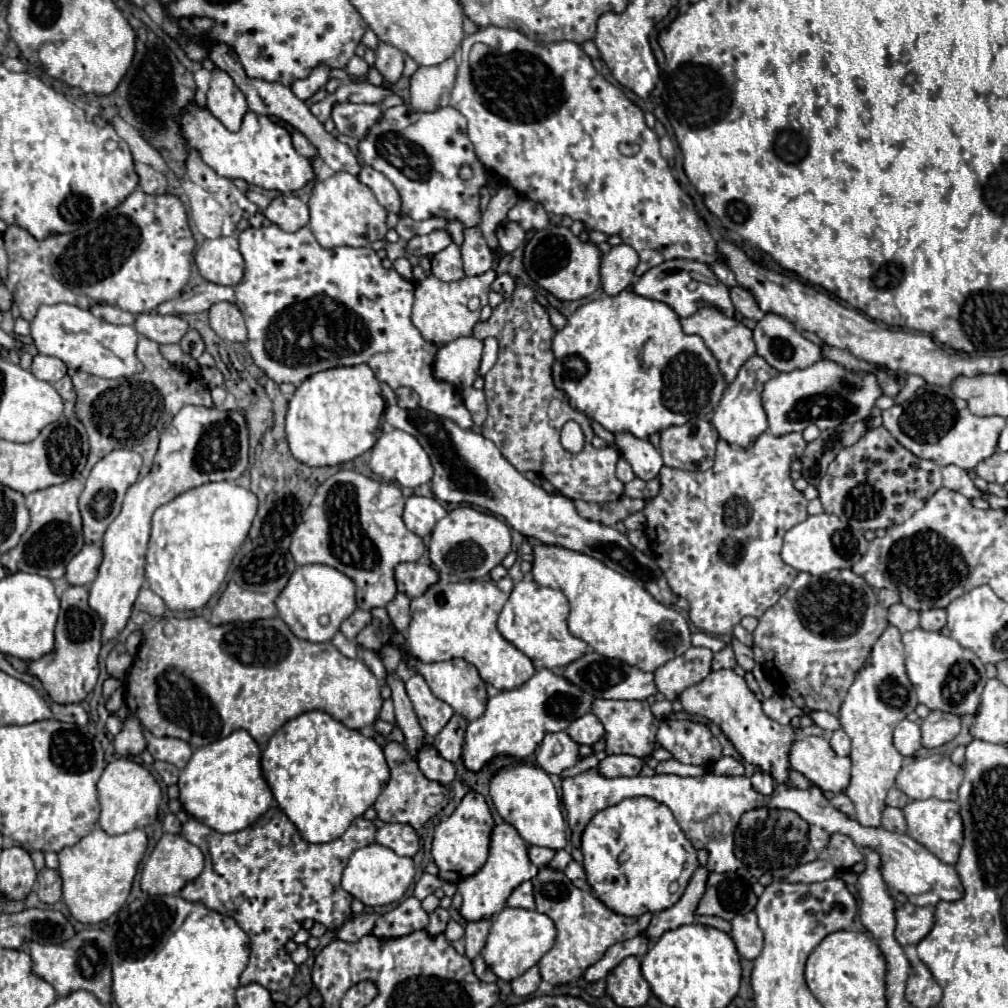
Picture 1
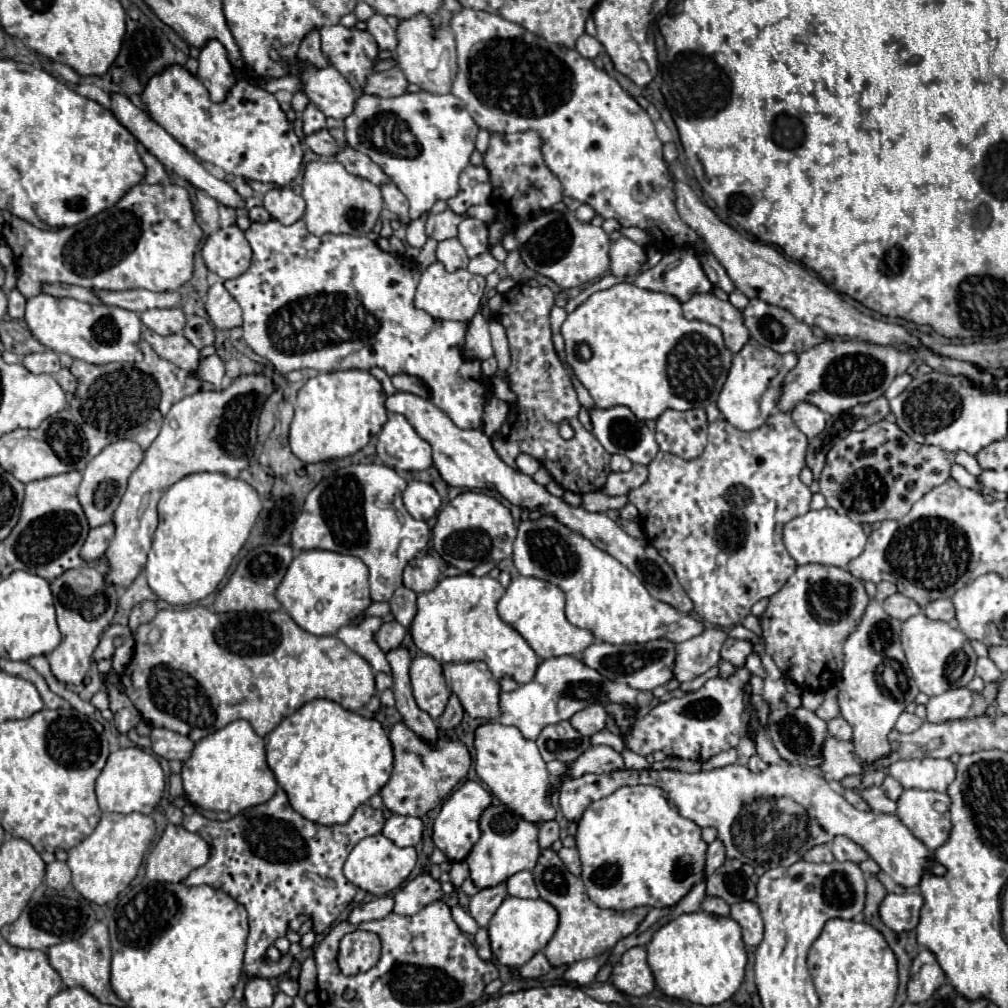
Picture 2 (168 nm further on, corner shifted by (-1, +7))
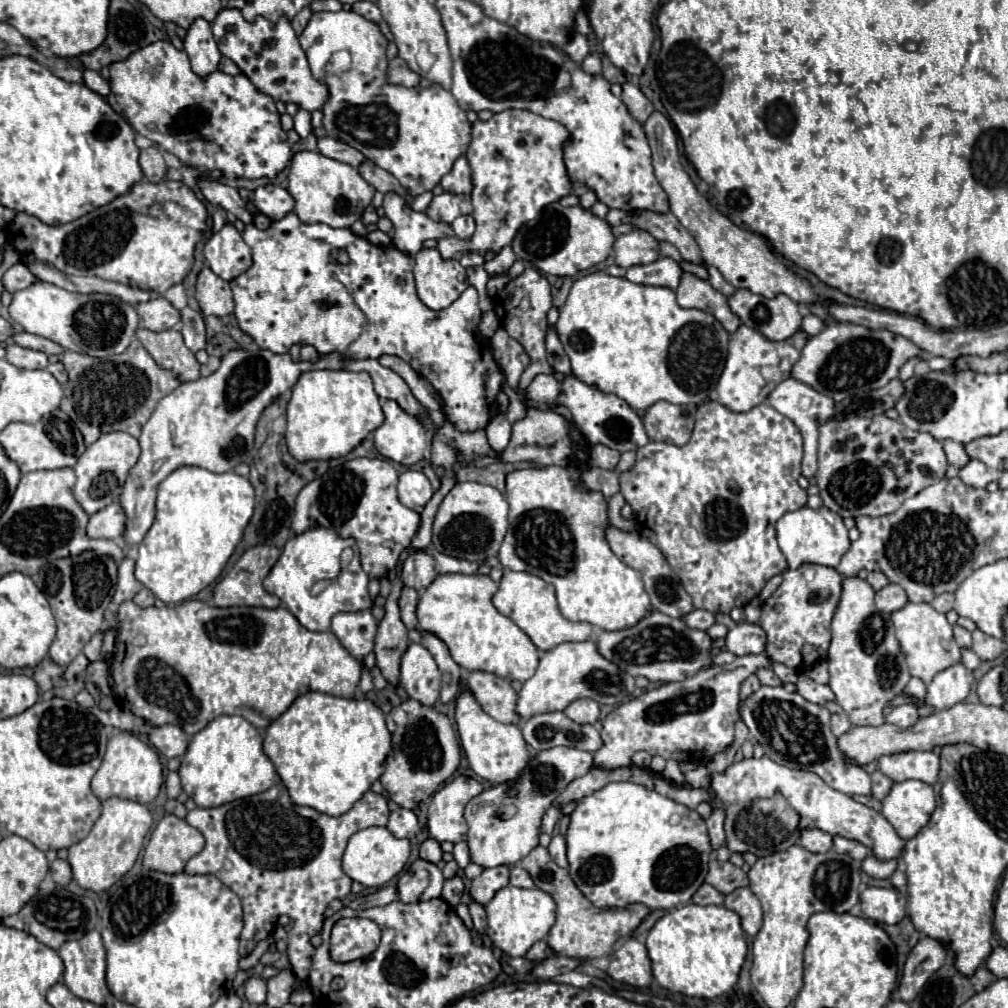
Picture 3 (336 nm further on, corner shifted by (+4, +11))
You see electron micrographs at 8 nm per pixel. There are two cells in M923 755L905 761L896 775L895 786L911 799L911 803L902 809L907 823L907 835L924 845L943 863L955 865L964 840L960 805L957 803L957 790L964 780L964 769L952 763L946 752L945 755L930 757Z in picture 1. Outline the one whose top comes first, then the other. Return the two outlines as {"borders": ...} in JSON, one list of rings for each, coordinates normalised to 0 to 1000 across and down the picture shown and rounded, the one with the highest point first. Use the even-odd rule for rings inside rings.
{"borders":[[[[938,746],[938,749],[923,749],[923,751],[915,751],[916,749],[901,753],[895,758],[888,774],[890,783],[897,786],[904,794],[928,792],[949,795],[949,784],[952,782],[953,775],[956,774],[955,760],[944,757]]],[[[928,792],[904,794],[904,797],[896,801],[895,805],[899,812],[900,828],[917,838],[925,848],[931,850],[936,856],[947,858],[956,833],[952,799],[949,795]]]]}

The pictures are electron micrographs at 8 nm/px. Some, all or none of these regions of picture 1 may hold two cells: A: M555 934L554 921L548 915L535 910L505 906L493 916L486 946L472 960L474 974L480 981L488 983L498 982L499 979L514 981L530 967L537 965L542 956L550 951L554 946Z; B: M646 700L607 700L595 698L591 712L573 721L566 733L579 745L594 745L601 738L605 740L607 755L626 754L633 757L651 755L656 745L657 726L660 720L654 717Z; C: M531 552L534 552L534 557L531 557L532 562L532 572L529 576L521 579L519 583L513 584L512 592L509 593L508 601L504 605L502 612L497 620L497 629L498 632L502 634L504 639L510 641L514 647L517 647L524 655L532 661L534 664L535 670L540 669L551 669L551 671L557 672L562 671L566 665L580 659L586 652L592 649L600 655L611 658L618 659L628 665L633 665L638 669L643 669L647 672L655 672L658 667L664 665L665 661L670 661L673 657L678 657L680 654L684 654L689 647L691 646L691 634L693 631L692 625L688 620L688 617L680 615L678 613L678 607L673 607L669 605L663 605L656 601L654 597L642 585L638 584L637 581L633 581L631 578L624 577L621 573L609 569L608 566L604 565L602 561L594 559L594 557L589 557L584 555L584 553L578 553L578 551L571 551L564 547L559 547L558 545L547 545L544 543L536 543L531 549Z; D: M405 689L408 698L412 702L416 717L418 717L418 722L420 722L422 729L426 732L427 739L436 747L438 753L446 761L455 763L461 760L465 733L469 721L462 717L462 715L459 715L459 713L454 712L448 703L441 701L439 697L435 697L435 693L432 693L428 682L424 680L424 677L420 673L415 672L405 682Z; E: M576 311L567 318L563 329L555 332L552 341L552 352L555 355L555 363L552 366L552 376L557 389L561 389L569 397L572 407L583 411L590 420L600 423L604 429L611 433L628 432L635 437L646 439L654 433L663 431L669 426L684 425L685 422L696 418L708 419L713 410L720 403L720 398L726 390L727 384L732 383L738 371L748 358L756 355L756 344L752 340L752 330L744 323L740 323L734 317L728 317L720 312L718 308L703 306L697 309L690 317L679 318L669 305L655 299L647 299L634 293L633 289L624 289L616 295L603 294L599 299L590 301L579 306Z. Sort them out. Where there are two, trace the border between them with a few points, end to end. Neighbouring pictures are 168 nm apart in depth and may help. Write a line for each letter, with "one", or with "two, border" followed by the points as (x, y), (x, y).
A: two, border (481, 953), (485, 964), (499, 978)
B: two, border (591, 711), (601, 722), (604, 729), (603, 737)
C: two, border (528, 576), (538, 584), (557, 588), (563, 594), (568, 602), (567, 628), (590, 648)
D: two, border (454, 712), (447, 723), (434, 736), (428, 739)
E: two, border (681, 318), (681, 328), (685, 332), (697, 334), (711, 351), (726, 384)

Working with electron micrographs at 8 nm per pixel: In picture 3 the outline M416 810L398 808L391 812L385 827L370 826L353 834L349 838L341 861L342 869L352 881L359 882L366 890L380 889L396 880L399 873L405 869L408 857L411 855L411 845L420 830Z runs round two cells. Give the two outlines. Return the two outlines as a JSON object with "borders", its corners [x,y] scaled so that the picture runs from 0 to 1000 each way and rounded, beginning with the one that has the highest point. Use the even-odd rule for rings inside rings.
{"borders":[[[[398,801],[389,805],[382,821],[385,821],[393,831],[413,833],[411,829],[417,823],[417,819],[411,807],[414,807],[413,804]]],[[[382,820],[361,821],[346,831],[338,854],[339,862],[349,874],[361,878],[363,883],[377,882],[381,878],[389,877],[402,862],[408,848],[409,836],[409,833],[403,831],[393,831]]]]}

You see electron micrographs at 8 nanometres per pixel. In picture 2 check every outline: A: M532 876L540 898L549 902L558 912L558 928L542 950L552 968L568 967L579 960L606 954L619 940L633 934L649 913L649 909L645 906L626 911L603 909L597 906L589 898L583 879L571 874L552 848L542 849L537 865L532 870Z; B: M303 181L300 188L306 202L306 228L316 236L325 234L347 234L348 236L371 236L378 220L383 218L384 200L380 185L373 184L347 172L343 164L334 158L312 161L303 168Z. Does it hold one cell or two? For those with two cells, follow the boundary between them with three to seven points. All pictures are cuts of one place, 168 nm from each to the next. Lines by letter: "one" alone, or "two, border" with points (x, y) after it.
A: one
B: one

